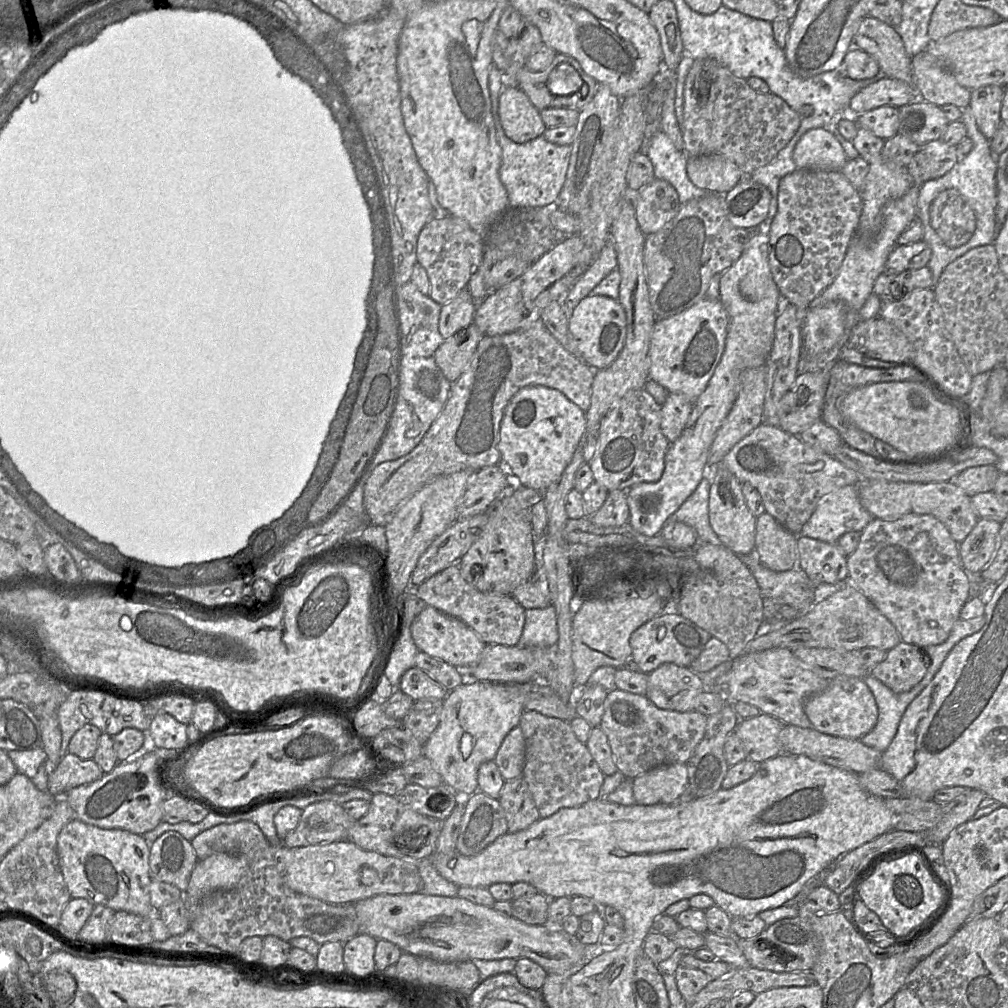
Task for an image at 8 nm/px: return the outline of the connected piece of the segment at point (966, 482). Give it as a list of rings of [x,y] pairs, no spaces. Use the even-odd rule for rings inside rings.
[[[995,465],[975,466],[964,470],[948,482],[972,497],[980,493],[992,492],[1000,474]]]

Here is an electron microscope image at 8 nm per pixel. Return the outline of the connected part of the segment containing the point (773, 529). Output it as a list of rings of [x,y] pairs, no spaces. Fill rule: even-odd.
[[[767,512],[756,518],[755,550],[760,562],[772,571],[784,572],[798,566],[797,537]]]

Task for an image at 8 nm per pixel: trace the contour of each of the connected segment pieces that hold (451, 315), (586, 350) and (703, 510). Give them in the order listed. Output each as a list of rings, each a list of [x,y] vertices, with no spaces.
[[[467,287],[461,289],[457,296],[442,305],[439,318],[439,332],[448,339],[473,322],[477,302],[472,298]]]
[[[589,294],[572,309],[568,317],[568,329],[584,363],[598,371],[613,363],[624,345],[625,311],[618,300],[608,296]]]
[[[707,474],[679,509],[668,517],[668,521],[683,522],[694,528],[698,543],[720,546],[722,543],[709,522],[710,486],[711,474]]]

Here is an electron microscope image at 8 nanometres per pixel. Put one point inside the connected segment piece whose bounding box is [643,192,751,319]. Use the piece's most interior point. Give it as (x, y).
(680, 259)

